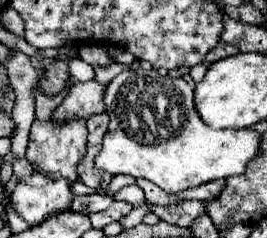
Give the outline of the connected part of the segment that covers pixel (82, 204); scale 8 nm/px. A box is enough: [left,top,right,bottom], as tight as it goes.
[72,194,114,214]

